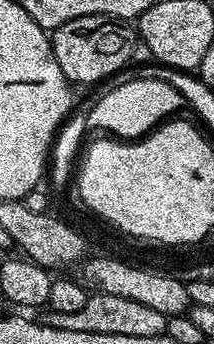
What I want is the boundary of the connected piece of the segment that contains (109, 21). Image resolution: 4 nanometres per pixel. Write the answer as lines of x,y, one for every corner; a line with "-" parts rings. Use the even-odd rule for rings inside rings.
80,16
52,29
51,59
74,85
96,86
130,63
134,43
135,32
128,23
108,16

